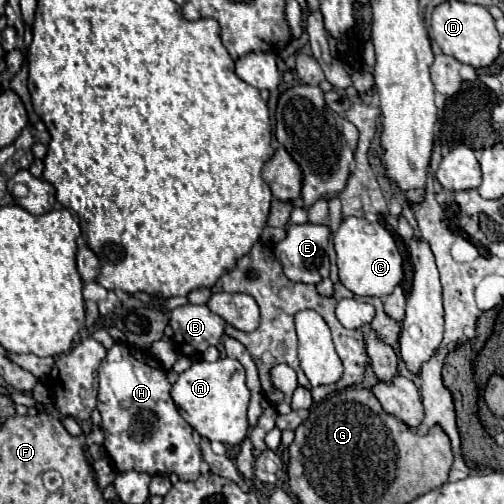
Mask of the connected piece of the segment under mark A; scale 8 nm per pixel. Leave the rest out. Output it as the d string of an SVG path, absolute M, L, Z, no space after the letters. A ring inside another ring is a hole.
M226 357L214 363L196 361L190 369L180 373L178 381L172 385L172 399L182 419L210 441L238 445L248 435L246 411L250 403L250 391L244 383L244 367L236 359Z

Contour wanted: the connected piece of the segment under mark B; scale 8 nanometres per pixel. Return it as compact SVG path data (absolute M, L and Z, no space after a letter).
M182 305L170 313L170 327L174 331L172 343L178 353L194 355L216 345L226 323L212 313L208 305Z

